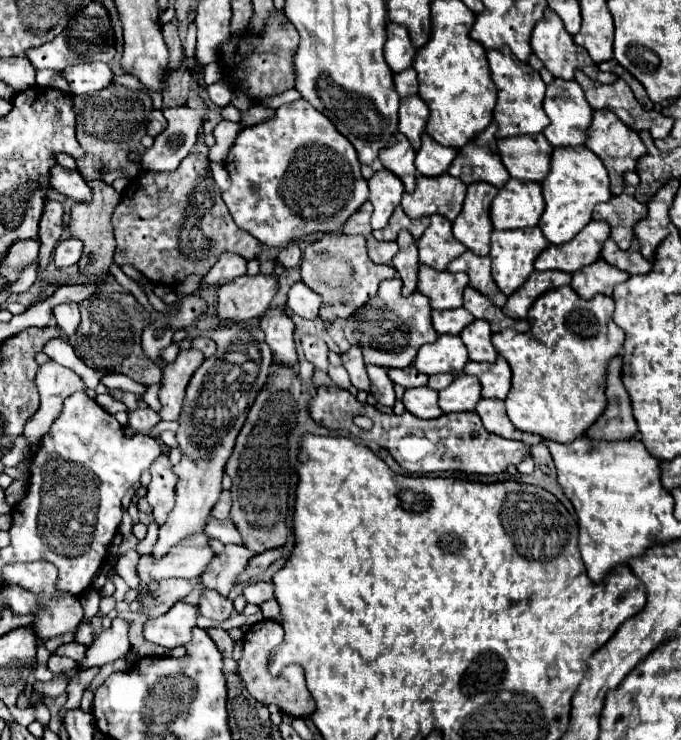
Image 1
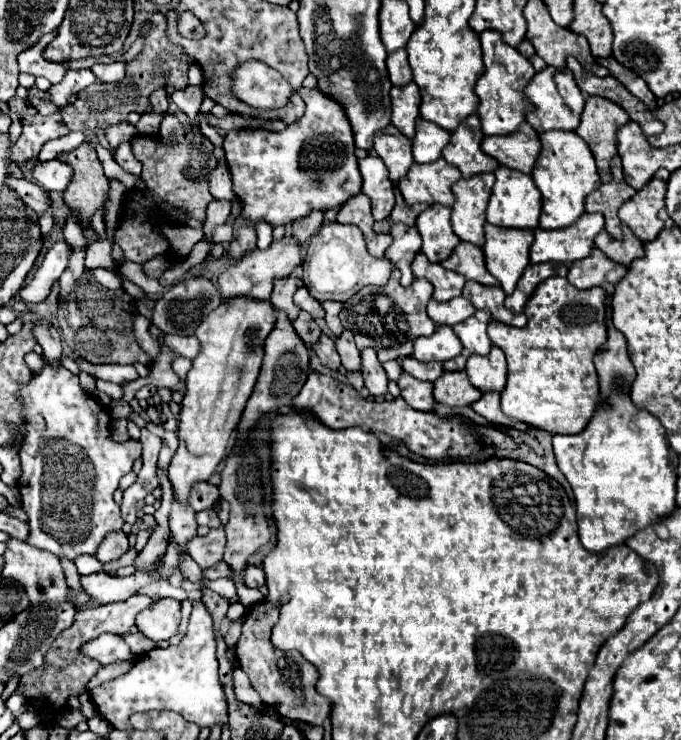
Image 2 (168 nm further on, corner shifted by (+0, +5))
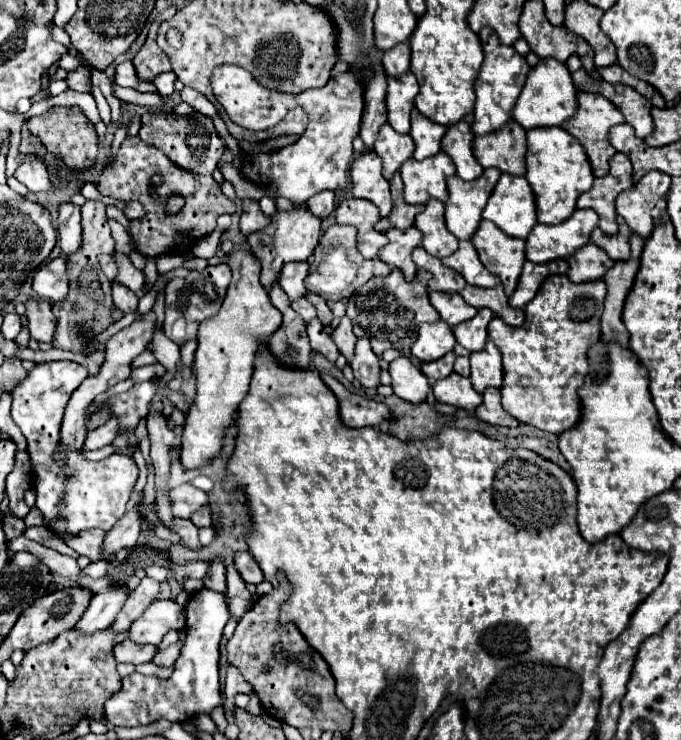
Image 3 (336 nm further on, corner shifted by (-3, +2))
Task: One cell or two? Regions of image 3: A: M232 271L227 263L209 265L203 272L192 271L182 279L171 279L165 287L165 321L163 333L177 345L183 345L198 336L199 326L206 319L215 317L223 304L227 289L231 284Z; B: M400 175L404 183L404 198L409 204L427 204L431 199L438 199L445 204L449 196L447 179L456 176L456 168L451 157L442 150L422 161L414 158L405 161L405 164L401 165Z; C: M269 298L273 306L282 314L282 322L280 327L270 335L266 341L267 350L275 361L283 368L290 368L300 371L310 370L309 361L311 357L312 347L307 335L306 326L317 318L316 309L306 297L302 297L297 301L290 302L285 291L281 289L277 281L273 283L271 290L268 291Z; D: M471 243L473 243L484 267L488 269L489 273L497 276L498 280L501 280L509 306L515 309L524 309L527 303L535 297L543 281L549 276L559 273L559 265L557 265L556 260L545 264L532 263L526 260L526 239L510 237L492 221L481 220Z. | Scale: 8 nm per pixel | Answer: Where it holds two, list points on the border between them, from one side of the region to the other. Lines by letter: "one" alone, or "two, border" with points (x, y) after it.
A: one
B: one
C: two, border (291, 302), (290, 306), (307, 324)
D: two, border (526, 260), (518, 276), (516, 286), (508, 298)

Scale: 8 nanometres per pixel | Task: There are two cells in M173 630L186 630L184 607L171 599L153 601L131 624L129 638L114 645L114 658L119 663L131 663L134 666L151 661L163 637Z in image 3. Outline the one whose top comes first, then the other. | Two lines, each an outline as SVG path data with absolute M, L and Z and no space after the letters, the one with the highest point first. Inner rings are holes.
M168 599L150 603L128 631L133 642L158 646L163 637L173 630L186 630L186 615L184 607Z
M129 638L122 643L114 645L113 655L119 663L131 663L134 666L153 660L157 646L150 644L137 644Z

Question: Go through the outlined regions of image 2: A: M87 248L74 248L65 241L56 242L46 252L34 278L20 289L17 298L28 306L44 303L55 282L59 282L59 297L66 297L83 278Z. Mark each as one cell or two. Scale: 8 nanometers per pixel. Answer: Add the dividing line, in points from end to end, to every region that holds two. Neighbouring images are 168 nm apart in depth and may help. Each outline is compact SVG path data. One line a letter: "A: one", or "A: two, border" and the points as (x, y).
A: two, border (71, 247), (68, 252), (67, 266), (59, 276), (59, 281)

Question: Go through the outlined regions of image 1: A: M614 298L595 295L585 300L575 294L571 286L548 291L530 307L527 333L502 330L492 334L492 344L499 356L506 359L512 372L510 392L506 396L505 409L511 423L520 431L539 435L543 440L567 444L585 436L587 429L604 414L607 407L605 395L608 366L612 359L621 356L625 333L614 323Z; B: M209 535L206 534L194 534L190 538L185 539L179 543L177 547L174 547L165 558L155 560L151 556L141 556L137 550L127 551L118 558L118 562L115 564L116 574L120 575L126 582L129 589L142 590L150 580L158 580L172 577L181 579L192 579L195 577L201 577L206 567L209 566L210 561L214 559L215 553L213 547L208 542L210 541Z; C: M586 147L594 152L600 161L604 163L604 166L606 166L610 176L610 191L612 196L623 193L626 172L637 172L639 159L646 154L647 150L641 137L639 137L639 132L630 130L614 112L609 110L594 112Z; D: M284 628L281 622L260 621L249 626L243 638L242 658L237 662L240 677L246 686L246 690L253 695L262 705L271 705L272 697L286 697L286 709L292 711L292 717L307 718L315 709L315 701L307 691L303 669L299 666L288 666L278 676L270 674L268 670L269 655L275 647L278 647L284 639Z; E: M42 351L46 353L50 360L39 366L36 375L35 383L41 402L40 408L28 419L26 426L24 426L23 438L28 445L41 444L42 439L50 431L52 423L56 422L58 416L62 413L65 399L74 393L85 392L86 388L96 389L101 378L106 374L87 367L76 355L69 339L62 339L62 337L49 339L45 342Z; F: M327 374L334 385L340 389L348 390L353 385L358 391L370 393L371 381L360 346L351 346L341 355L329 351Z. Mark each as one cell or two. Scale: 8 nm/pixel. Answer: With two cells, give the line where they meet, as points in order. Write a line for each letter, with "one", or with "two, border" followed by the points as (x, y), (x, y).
A: one
B: two, border (141, 556), (136, 570), (142, 588)
C: one
D: one
E: two, border (50, 360), (52, 359), (73, 370), (87, 387)
F: two, border (341, 355), (344, 370), (349, 376), (351, 384)

